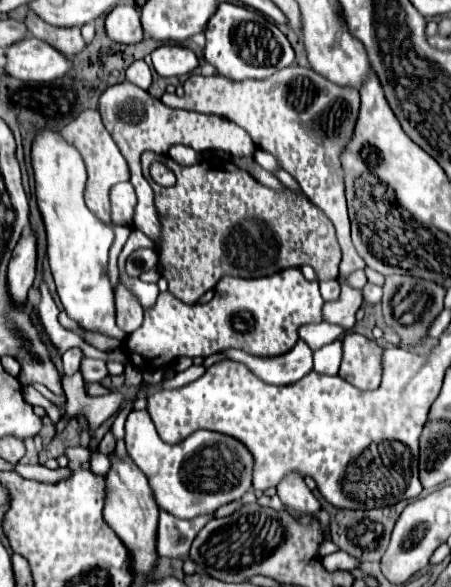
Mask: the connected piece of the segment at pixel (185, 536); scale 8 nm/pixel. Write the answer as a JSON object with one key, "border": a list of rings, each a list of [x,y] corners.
{"border":[[[160,510],[158,521],[158,556],[168,556],[168,558],[182,558],[188,554],[190,544],[194,536],[204,528],[204,524],[212,518],[208,516],[198,516],[192,520],[182,520],[172,516],[166,510]]]}

